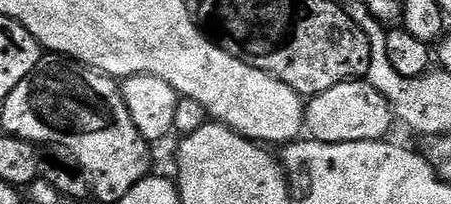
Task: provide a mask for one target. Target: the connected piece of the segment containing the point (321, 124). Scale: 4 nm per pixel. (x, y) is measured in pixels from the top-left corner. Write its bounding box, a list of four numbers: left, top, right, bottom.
[305,79,396,145]

